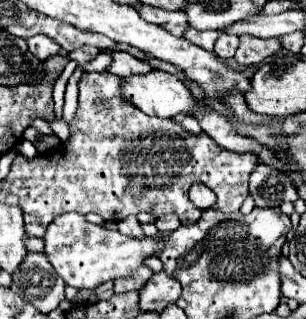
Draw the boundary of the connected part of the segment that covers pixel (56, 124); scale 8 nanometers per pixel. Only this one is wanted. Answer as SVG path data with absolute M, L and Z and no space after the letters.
M53 119L53 123L49 123L49 127L51 127L51 131L65 143L67 141L67 137L69 137L69 125L65 123L65 119Z

